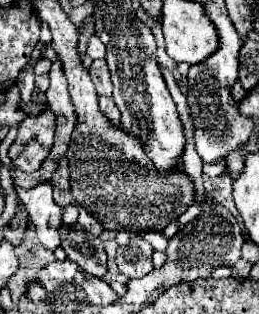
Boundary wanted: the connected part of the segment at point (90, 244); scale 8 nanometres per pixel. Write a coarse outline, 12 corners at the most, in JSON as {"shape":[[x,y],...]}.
{"shape":[[61,227],[61,247],[83,271],[103,277],[107,255],[99,237]]}

